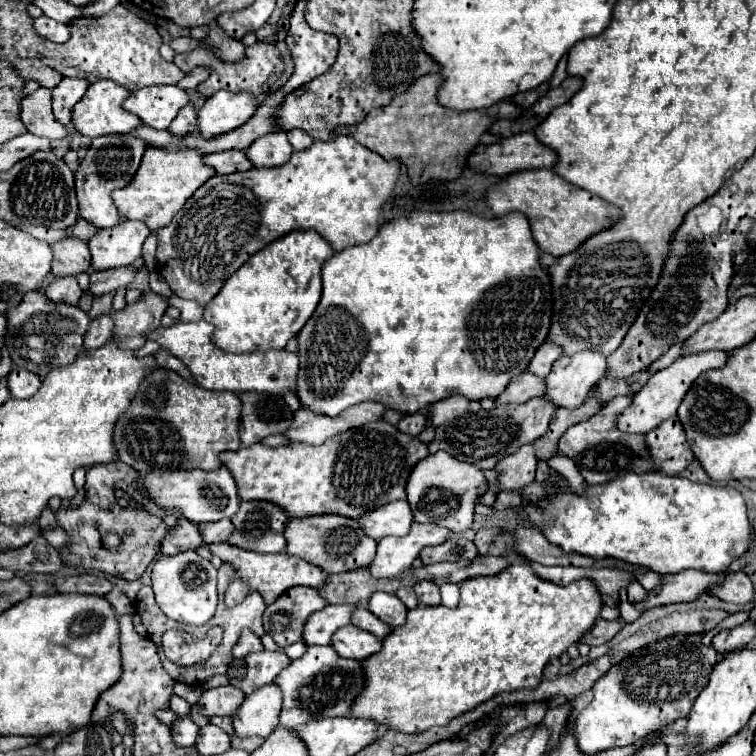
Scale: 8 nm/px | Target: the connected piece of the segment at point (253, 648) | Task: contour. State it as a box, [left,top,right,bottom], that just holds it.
[233,630,263,658]

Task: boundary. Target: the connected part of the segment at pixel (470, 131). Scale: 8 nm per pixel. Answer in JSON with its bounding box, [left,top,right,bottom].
[337,74,493,184]

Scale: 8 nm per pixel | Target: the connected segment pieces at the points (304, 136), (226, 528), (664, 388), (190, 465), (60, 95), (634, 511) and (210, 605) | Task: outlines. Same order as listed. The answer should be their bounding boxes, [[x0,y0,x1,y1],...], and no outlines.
[[287,130,313,150],[201,518,233,544],[617,350,731,434],[115,370,241,472],[53,78,89,124],[521,472,751,574],[153,550,217,626]]

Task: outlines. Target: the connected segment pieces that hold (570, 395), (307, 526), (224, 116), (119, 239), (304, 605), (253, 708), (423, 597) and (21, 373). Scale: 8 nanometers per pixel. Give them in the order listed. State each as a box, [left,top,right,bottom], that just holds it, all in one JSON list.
[[547,350,607,408],[285,514,377,574],[197,90,259,138],[87,220,149,270],[263,586,327,648],[233,684,281,738],[415,582,441,606],[9,368,41,398]]

